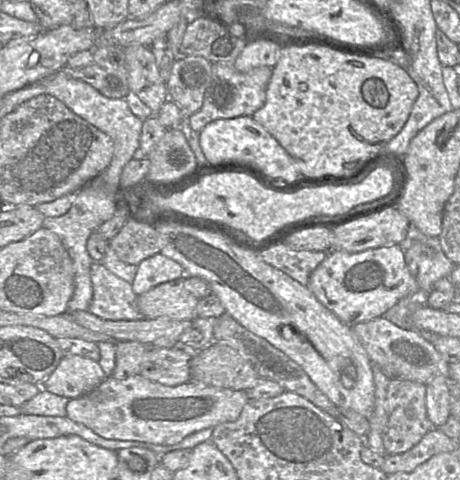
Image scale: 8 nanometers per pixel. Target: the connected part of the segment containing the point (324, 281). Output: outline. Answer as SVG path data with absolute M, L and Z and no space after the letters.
M400 245L359 253L331 250L312 271L306 287L322 305L349 326L381 317L400 299L420 293L415 277L407 268Z

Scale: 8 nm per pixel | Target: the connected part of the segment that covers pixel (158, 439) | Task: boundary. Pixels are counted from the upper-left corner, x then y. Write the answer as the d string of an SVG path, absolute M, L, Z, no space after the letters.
M138 374L124 380L106 377L90 393L70 399L66 411L69 419L106 439L174 445L195 432L236 421L248 402L246 391L210 387L197 382L171 387Z

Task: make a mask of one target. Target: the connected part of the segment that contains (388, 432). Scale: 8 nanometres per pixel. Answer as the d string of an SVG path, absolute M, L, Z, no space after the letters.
M392 379L386 392L388 422L382 434L387 455L402 454L413 448L435 427L427 417L426 385L414 381Z

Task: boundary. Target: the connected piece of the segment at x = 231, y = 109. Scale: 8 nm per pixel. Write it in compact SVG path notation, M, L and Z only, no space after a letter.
M213 63L211 83L205 92L202 107L188 117L189 126L199 133L214 120L252 116L264 105L271 74L272 68L266 66L242 73L234 68L233 63Z

